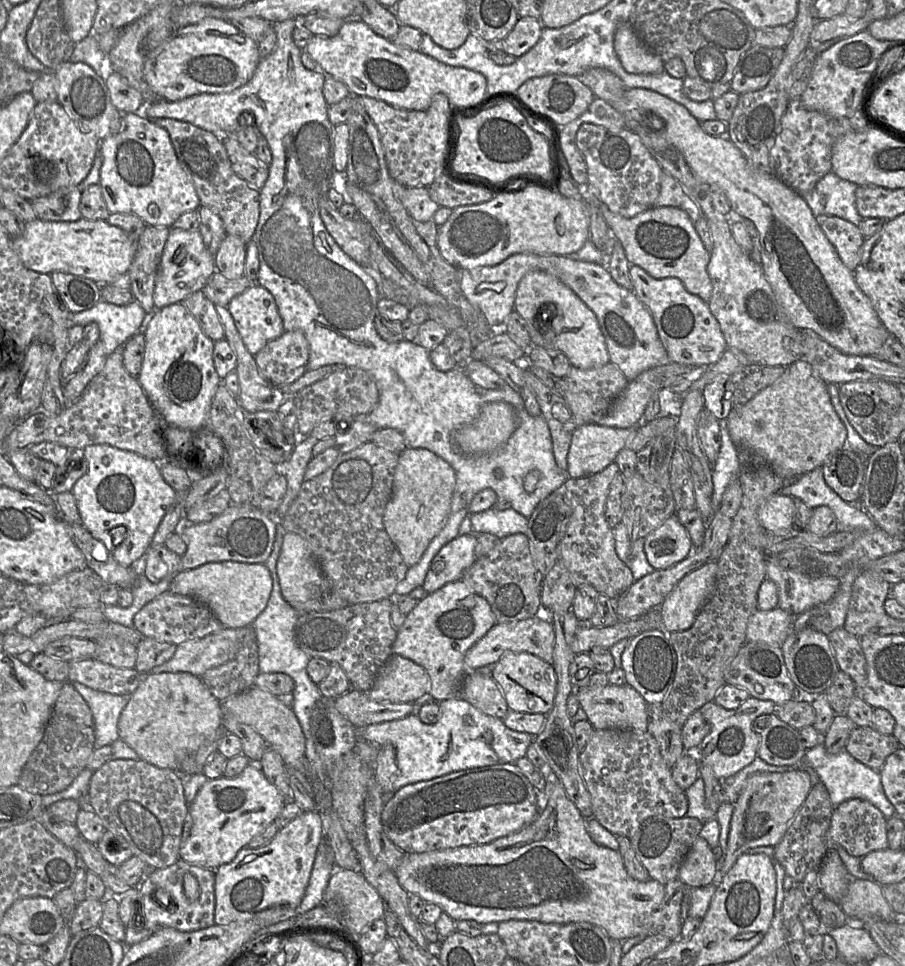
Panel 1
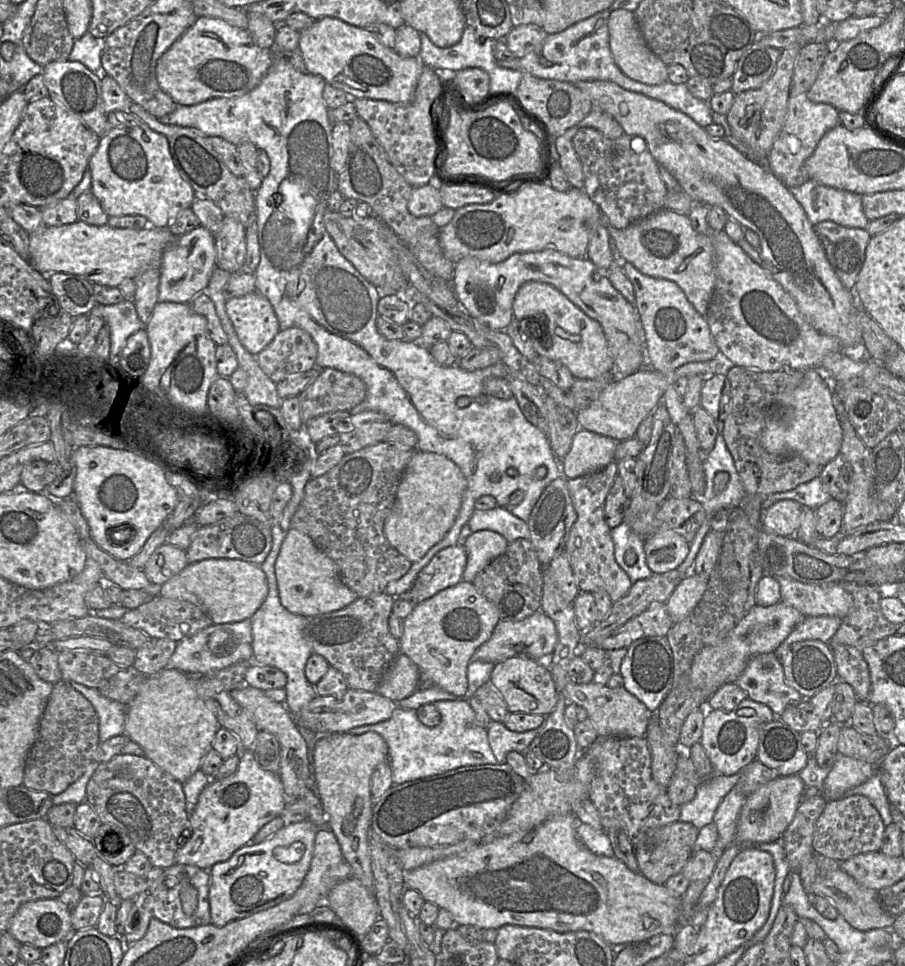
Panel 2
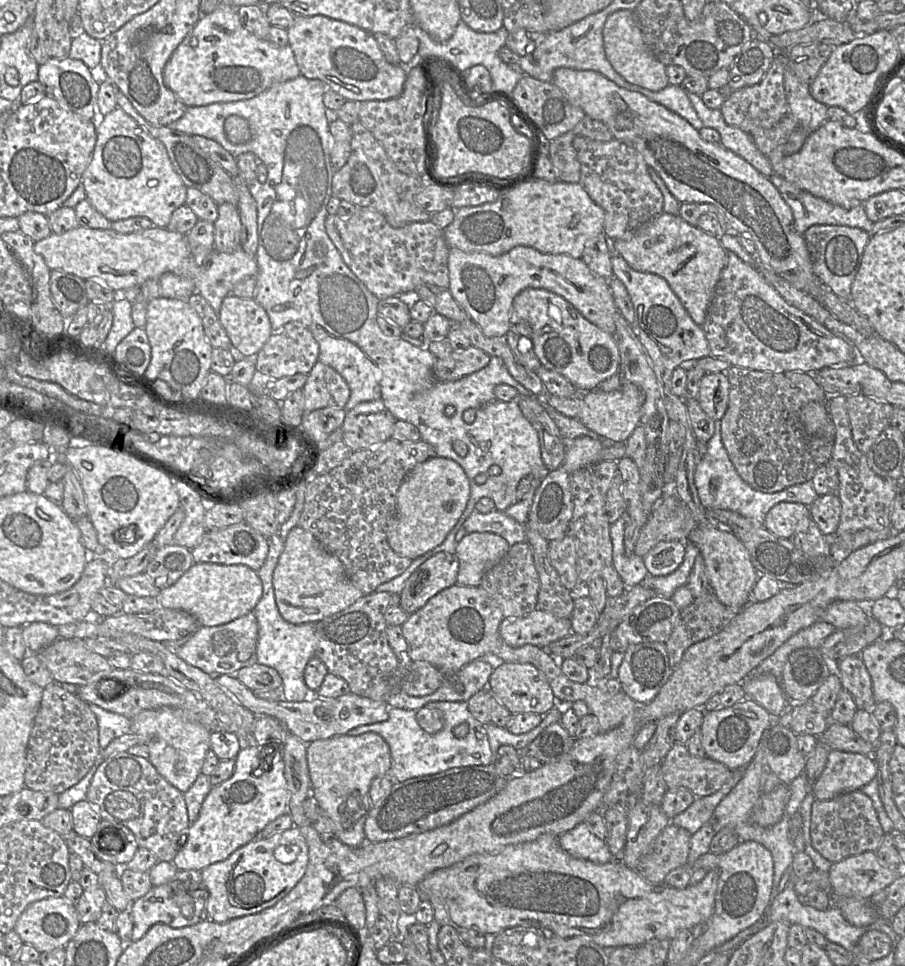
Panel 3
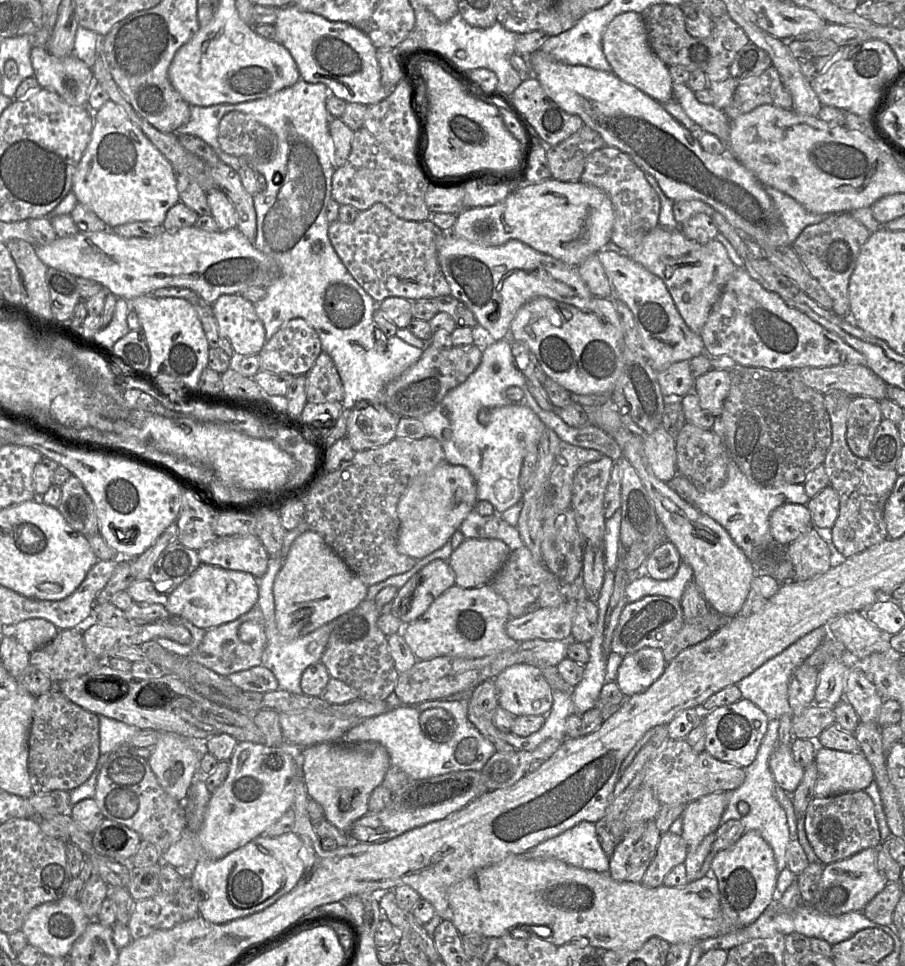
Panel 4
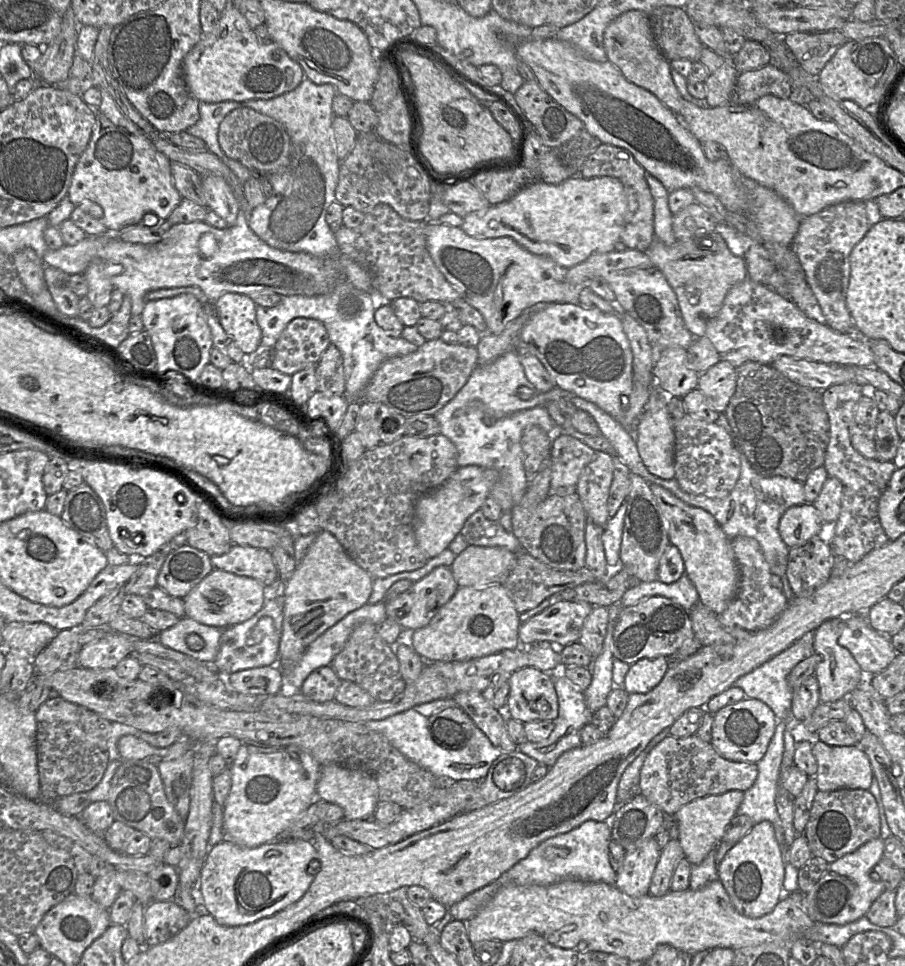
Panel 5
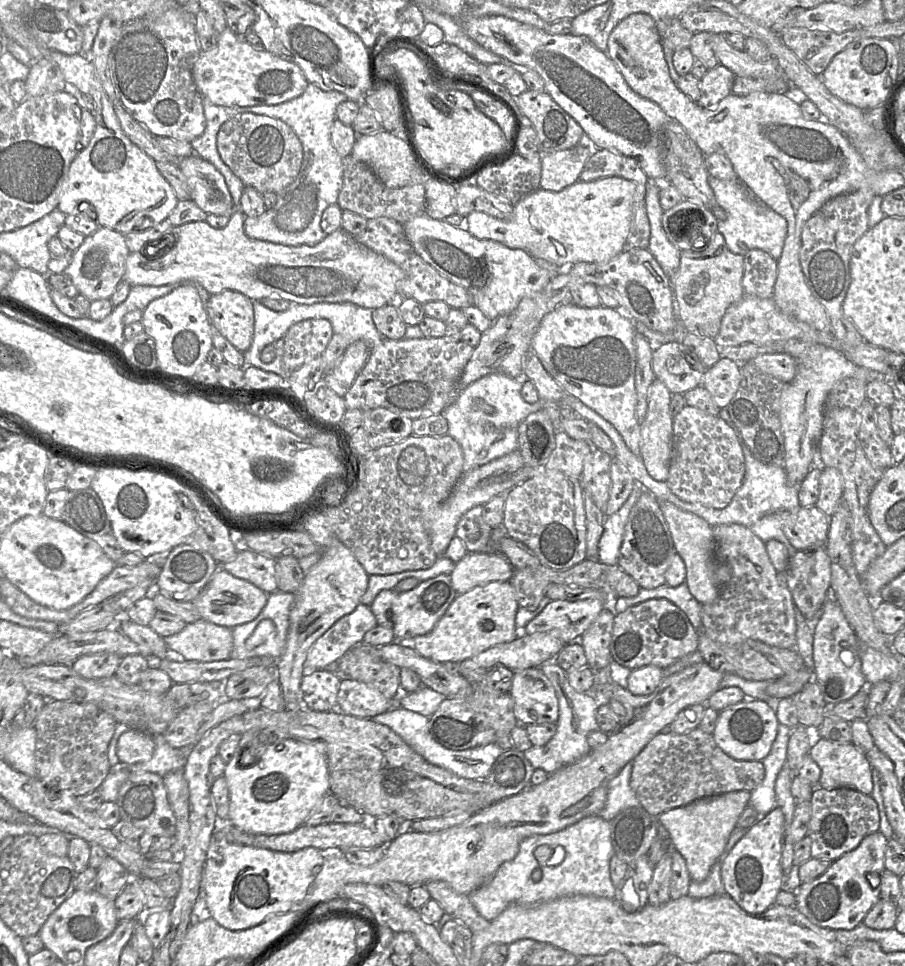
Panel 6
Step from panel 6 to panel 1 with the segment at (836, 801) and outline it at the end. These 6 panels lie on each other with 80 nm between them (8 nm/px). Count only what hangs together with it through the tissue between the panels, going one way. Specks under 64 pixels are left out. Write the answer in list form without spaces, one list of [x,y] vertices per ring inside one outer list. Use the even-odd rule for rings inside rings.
[[[860,798],[848,799],[833,809],[826,834],[827,847],[843,848],[855,857],[863,857],[874,850],[883,850],[888,848],[886,825],[887,819],[871,802]]]

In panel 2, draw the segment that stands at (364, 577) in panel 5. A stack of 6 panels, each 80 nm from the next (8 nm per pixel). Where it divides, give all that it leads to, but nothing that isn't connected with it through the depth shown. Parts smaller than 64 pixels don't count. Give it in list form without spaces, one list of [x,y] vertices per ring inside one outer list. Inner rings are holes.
[[[290,528],[285,534],[275,575],[281,604],[289,612],[306,618],[341,610],[359,598],[342,582],[335,562],[297,529]]]

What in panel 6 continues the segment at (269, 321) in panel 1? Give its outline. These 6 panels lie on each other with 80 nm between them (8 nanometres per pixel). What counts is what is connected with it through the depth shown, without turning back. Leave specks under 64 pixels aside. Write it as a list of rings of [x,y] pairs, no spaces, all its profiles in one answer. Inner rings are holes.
[[[224,290],[209,297],[206,311],[211,324],[237,350],[249,349],[254,333],[253,300],[238,291]]]

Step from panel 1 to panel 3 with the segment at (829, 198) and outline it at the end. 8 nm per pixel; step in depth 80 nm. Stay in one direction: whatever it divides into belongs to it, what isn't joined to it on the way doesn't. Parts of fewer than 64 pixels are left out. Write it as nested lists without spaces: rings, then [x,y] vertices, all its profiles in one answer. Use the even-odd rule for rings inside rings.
[[[777,174],[767,178],[791,208],[794,228],[801,235],[816,224],[857,227],[867,232],[873,228],[874,222],[867,217],[863,204],[843,207],[816,197]]]

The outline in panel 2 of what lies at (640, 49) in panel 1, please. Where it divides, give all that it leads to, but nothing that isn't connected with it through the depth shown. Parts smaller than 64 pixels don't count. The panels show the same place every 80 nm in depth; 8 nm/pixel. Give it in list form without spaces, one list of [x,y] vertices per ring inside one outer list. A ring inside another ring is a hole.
[[[626,9],[613,11],[608,19],[608,31],[611,53],[626,76],[648,85],[659,85],[668,80],[667,65],[647,45],[634,12]]]

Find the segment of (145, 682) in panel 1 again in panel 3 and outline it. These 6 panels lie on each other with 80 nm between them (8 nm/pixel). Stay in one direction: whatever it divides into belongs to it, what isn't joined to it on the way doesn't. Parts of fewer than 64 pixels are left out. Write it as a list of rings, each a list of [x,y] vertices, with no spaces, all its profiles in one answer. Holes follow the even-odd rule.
[[[173,707],[144,710],[131,720],[132,732],[142,738],[149,748],[149,761],[170,784],[186,793],[202,773],[207,753],[210,751],[211,732],[202,725],[189,721]]]

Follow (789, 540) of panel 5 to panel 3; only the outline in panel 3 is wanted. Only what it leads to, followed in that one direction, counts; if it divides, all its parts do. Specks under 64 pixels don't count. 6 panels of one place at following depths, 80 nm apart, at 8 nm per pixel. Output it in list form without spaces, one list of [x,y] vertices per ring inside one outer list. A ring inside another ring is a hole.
[[[780,502],[767,513],[764,526],[777,537],[792,539],[810,520],[809,507],[798,502]]]

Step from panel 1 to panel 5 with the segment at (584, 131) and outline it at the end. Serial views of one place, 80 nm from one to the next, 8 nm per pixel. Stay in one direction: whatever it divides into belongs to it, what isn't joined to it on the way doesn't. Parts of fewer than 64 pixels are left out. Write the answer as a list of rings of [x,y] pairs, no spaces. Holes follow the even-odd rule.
[[[601,144],[582,165],[579,175],[584,179],[609,176],[618,179],[624,188],[627,199],[625,225],[620,241],[631,250],[646,251],[655,240],[654,234],[654,200],[645,178],[645,170],[627,151]]]

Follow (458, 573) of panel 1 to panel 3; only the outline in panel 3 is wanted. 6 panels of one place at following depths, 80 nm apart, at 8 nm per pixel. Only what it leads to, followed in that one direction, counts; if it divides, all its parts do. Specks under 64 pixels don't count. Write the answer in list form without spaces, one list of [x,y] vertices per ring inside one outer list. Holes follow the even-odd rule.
[[[435,554],[409,577],[400,594],[392,594],[392,605],[399,605],[409,614],[416,612],[437,593],[457,584],[458,570],[455,554]]]

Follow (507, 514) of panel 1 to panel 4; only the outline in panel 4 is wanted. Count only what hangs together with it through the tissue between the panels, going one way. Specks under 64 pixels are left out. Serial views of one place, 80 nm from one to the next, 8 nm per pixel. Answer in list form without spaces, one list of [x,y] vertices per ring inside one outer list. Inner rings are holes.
[[[474,509],[462,521],[458,530],[468,539],[502,540],[510,551],[522,547],[524,543],[516,526],[507,523],[500,515],[494,513],[489,516],[482,516]]]

